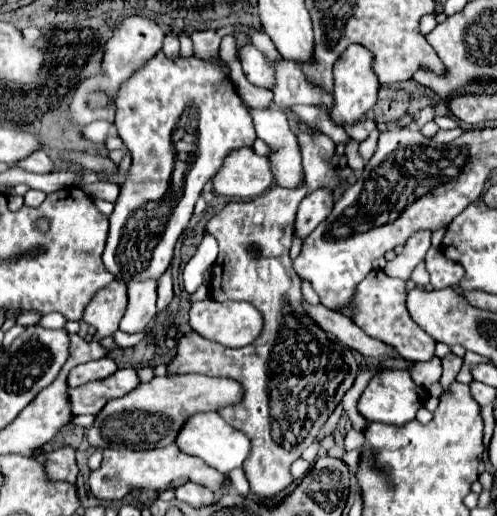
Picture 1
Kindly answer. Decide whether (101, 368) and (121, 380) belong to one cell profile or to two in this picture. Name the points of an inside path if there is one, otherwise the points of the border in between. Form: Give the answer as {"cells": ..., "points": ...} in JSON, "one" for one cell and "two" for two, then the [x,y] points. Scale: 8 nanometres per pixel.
{"cells":"two","points":[[68,387],[78,388],[79,386],[84,386],[87,382],[107,378],[107,376],[114,374],[114,371],[118,369]]}

